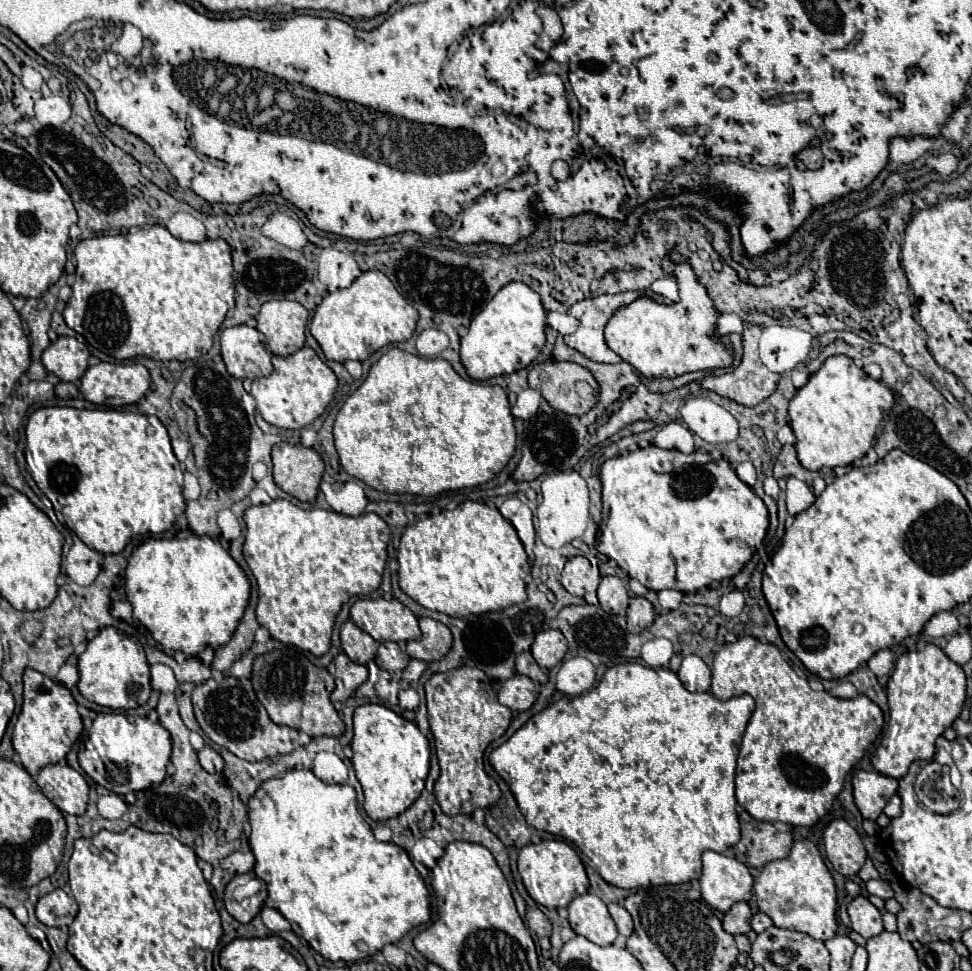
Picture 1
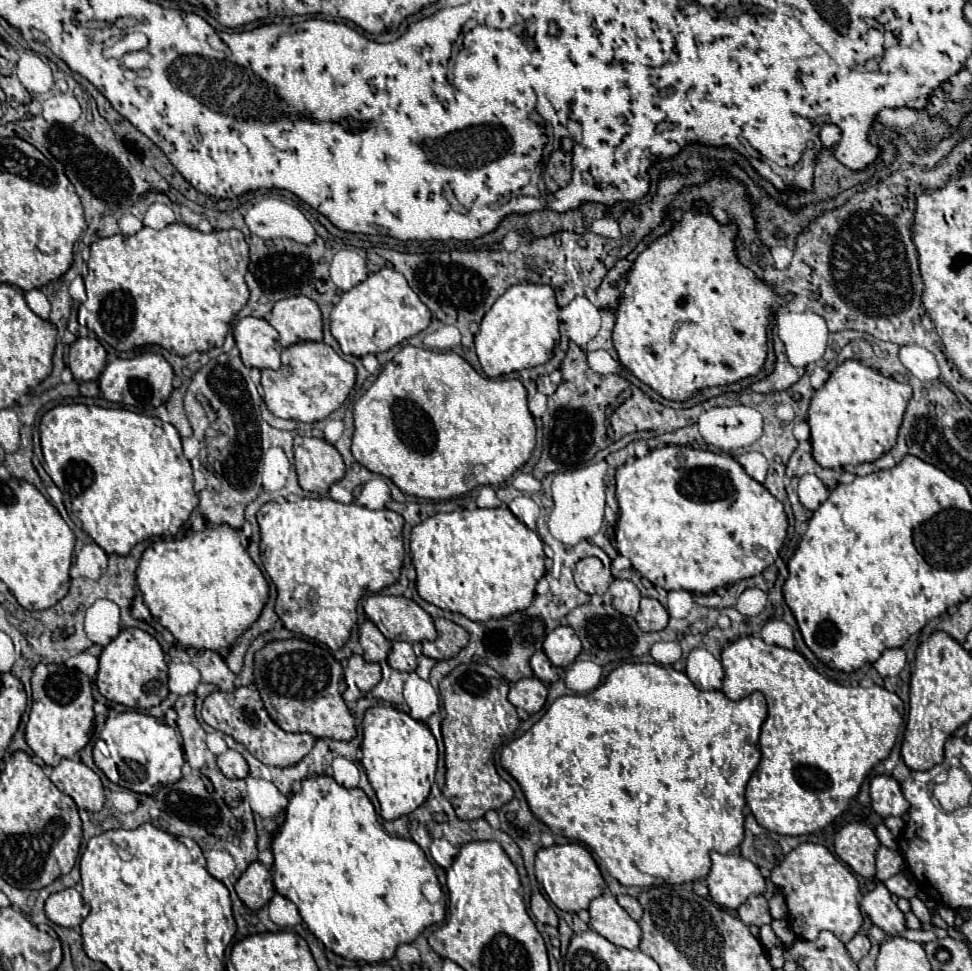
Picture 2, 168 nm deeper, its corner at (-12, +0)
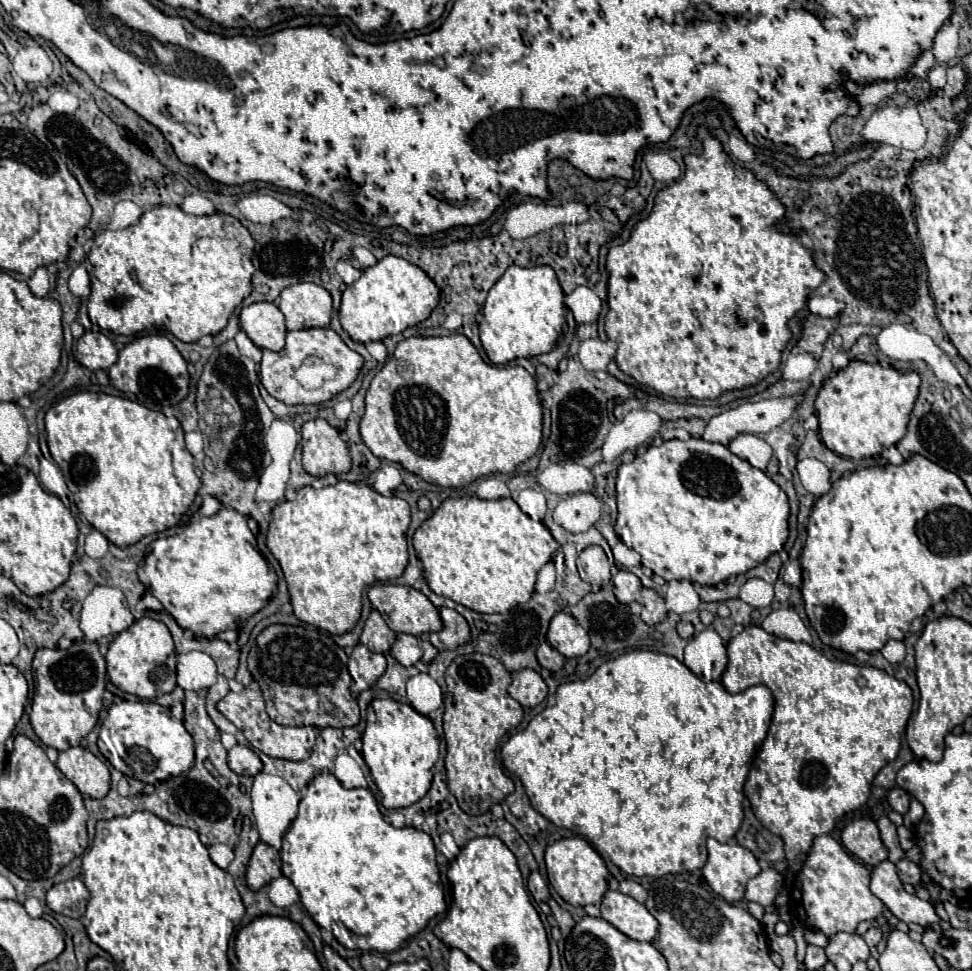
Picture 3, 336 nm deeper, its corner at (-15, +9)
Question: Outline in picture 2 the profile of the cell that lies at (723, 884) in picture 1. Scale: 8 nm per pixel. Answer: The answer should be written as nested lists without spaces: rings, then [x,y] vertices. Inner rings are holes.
[[[711,851],[711,863],[707,887],[713,901],[721,907],[737,909],[751,895],[761,895],[765,891],[765,879],[749,859],[737,853],[721,855]]]

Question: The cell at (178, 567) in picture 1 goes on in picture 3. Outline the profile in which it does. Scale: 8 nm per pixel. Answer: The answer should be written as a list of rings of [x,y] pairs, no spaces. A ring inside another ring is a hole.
[[[222,508],[214,516],[198,518],[176,536],[154,540],[148,546],[146,558],[138,566],[138,578],[146,586],[146,590],[154,594],[162,602],[162,606],[174,616],[180,628],[192,630],[194,634],[202,634],[208,638],[214,638],[228,628],[240,630],[252,614],[268,604],[268,600],[276,592],[278,580],[276,572],[270,572],[268,562],[260,554],[256,538],[248,528],[246,516],[232,508]]]

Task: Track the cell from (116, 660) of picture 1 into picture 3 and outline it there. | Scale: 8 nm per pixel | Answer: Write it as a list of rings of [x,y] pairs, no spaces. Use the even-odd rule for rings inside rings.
[[[140,618],[134,622],[134,632],[130,630],[120,632],[108,648],[106,664],[108,664],[108,676],[112,684],[138,698],[156,698],[156,692],[166,694],[176,688],[174,642],[166,624],[158,620]]]

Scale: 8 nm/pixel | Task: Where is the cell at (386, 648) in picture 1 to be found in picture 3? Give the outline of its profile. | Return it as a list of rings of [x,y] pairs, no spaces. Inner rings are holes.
[[[398,634],[396,642],[390,648],[390,654],[402,664],[402,666],[414,666],[422,658],[422,648],[416,636],[412,634]]]

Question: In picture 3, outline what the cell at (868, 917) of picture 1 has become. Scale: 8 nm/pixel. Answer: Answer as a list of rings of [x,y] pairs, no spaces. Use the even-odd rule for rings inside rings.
[[[890,860],[880,862],[872,870],[870,890],[874,896],[878,896],[884,906],[902,922],[910,924],[934,924],[938,922],[938,914],[932,906],[932,902],[920,900],[916,894],[908,894],[898,878],[898,870]]]

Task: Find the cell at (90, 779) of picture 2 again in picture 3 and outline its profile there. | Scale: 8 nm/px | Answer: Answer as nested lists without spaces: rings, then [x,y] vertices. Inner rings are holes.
[[[74,746],[60,752],[56,766],[66,774],[76,788],[90,798],[104,798],[110,790],[110,770],[88,748]]]

